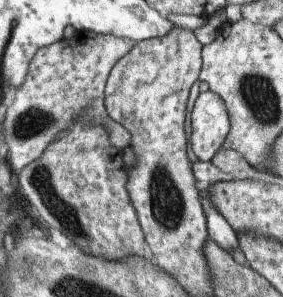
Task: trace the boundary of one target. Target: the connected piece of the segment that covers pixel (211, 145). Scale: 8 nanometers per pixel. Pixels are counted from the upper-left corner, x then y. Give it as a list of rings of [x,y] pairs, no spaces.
[[[210,91],[200,92],[190,111],[190,144],[198,162],[211,162],[229,131],[229,116],[222,99]]]

